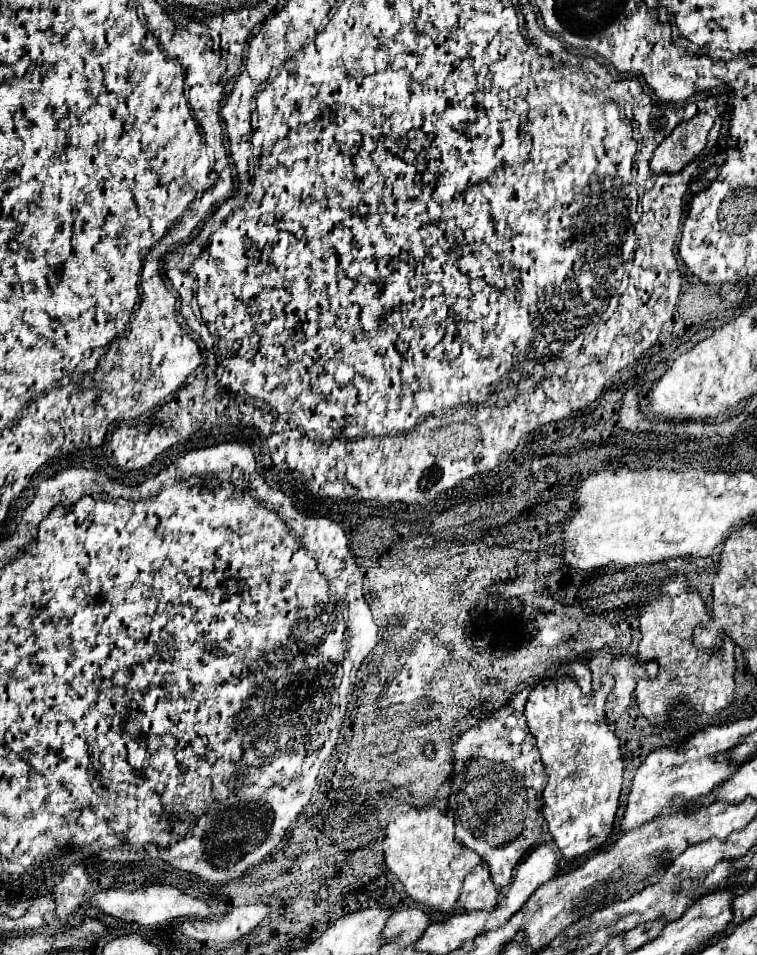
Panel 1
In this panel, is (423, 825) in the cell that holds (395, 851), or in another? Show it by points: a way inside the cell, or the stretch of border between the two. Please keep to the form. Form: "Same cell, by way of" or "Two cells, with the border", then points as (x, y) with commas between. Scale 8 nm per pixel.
Same cell, by way of (407, 838)

